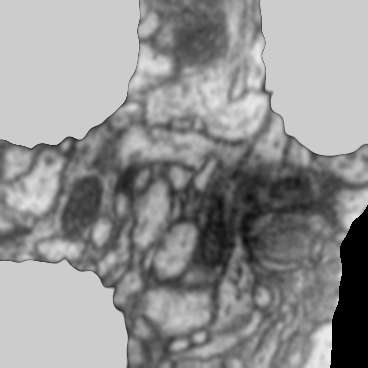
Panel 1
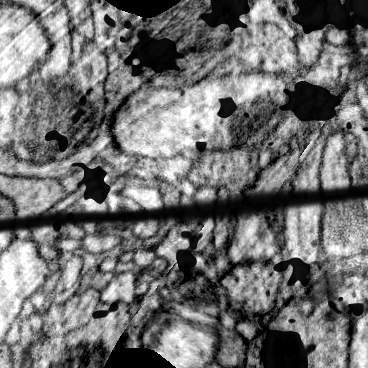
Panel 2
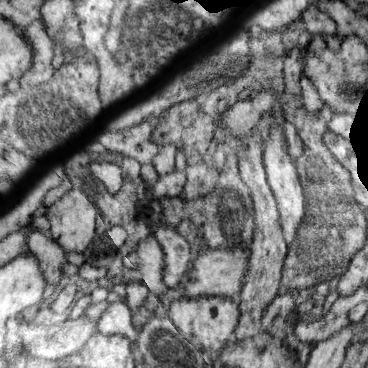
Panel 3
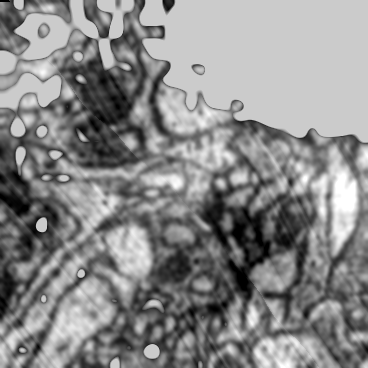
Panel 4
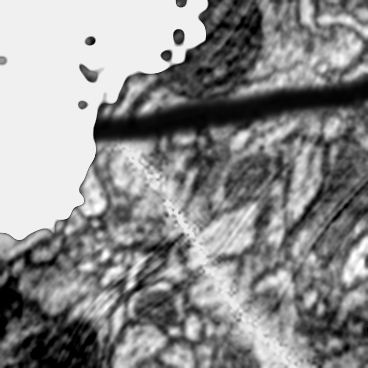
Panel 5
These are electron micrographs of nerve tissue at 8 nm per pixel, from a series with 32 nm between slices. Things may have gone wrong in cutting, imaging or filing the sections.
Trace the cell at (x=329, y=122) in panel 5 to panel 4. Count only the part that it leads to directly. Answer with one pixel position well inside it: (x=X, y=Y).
(x=365, y=155)

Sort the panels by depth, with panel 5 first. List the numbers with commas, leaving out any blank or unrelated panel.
5, 4, 3, 2, 1

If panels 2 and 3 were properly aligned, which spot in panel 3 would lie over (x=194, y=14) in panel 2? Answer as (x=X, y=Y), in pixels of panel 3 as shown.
(x=181, y=30)

